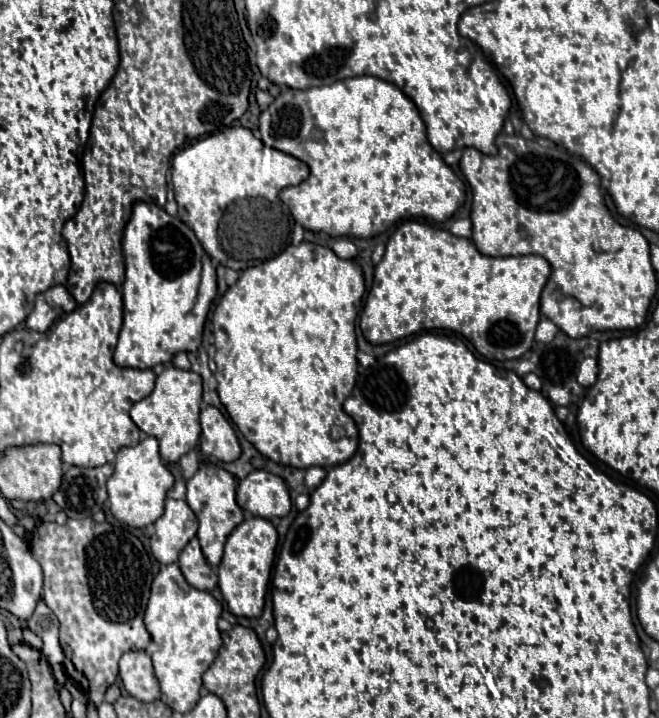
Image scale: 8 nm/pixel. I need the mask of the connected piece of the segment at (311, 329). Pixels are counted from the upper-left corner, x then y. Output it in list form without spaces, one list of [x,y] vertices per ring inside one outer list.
[[[302,241],[300,245],[290,245],[286,247],[278,257],[268,259],[256,267],[248,267],[242,271],[240,279],[236,281],[236,285],[228,287],[228,291],[222,295],[222,303],[216,305],[214,309],[214,317],[212,317],[212,325],[214,325],[214,345],[216,345],[216,367],[218,367],[218,379],[220,379],[220,401],[226,407],[230,419],[234,421],[234,425],[240,429],[240,433],[268,459],[282,463],[282,465],[290,465],[290,467],[298,467],[298,469],[308,469],[308,467],[332,467],[338,463],[348,461],[356,447],[358,447],[358,429],[356,423],[350,415],[344,413],[342,403],[344,399],[352,393],[354,383],[356,383],[356,375],[358,375],[358,345],[356,345],[356,333],[354,333],[354,325],[356,325],[356,317],[358,311],[362,307],[362,297],[364,297],[366,285],[364,285],[364,275],[362,269],[356,261],[346,261],[340,259],[330,247],[322,247],[322,245],[314,245],[308,241]]]

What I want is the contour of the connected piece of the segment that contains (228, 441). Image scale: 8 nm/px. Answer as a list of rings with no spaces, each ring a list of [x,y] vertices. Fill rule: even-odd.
[[[206,405],[200,413],[200,425],[202,425],[202,437],[200,437],[200,449],[208,457],[216,457],[222,463],[236,461],[242,453],[238,437],[228,423],[228,419],[212,405]]]

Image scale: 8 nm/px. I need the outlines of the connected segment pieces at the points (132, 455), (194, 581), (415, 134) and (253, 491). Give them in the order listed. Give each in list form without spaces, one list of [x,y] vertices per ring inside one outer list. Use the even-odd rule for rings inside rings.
[[[146,437],[136,447],[122,447],[116,455],[114,473],[108,479],[110,509],[118,521],[130,527],[146,527],[164,513],[164,501],[168,489],[174,485],[174,477],[162,463],[158,451],[158,439]]]
[[[194,537],[184,551],[178,557],[178,567],[182,569],[186,581],[196,587],[196,589],[204,589],[204,591],[212,591],[218,585],[218,575],[214,573],[214,569],[208,565],[198,539]]]
[[[350,77],[310,89],[282,87],[280,95],[260,115],[260,133],[266,147],[284,151],[310,167],[310,177],[296,187],[280,191],[280,199],[290,207],[292,217],[314,233],[324,231],[330,237],[366,239],[384,233],[400,219],[426,217],[442,223],[450,219],[464,201],[466,187],[444,163],[442,155],[428,143],[418,107],[394,83],[378,77]]]
[[[252,471],[242,479],[236,491],[236,501],[244,511],[264,519],[284,517],[292,507],[284,479],[268,471]]]

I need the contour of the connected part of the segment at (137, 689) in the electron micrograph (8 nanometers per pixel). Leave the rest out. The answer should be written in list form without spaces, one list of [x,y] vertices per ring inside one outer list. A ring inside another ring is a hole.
[[[128,651],[120,659],[120,679],[124,683],[124,689],[144,701],[156,701],[162,697],[160,693],[160,683],[154,675],[152,659],[146,651]]]

